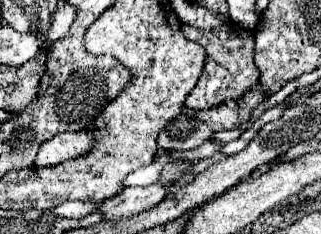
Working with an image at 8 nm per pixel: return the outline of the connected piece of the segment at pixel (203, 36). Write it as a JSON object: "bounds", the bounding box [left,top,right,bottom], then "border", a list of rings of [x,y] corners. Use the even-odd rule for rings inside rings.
{"bounds":[182,23,260,109],"border":[[[182,23],[182,33],[186,39],[200,43],[206,49],[206,63],[202,69],[202,75],[192,89],[192,93],[186,97],[186,107],[190,109],[208,109],[216,107],[228,99],[242,97],[254,81],[258,81],[260,73],[254,63],[254,33],[240,27],[238,23],[222,23],[216,29],[198,29],[194,25]]]}

